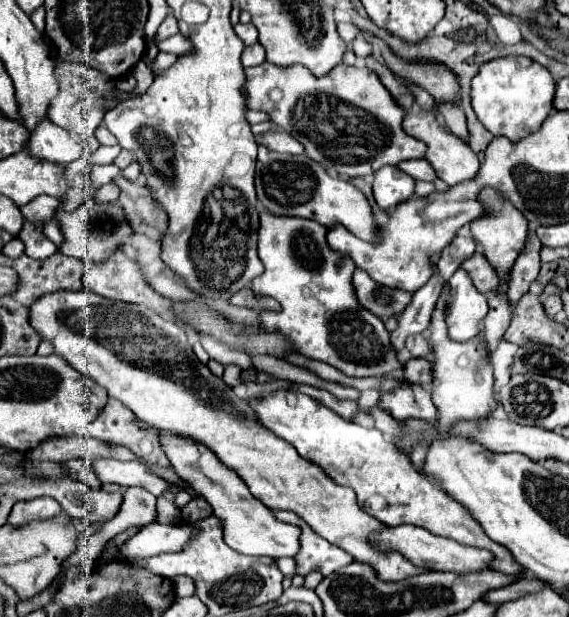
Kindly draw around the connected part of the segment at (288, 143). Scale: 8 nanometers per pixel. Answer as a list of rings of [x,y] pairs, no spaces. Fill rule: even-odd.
[[[283,130],[263,134],[259,144],[265,144],[269,150],[275,150],[275,152],[287,152],[287,154],[303,154],[305,152],[303,144],[297,142],[291,134],[283,132]]]

